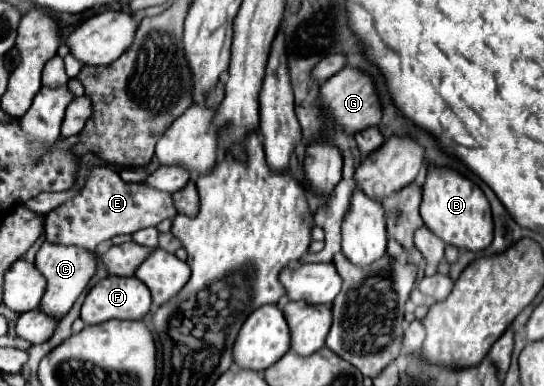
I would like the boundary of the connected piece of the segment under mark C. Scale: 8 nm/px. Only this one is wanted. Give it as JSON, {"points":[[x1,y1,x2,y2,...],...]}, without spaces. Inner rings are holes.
{"points":[[45,241,43,247,39,249,37,257,35,257,35,267,39,269,39,273,47,281,47,287,45,287,45,293,41,297,39,309,45,315,51,315,55,321,59,321,59,319,63,319,63,315,69,313,75,299,85,291,89,279,95,273,97,261,95,261,95,255,89,253,89,251,79,251,77,247,59,247,59,245,53,245,53,243]]}

